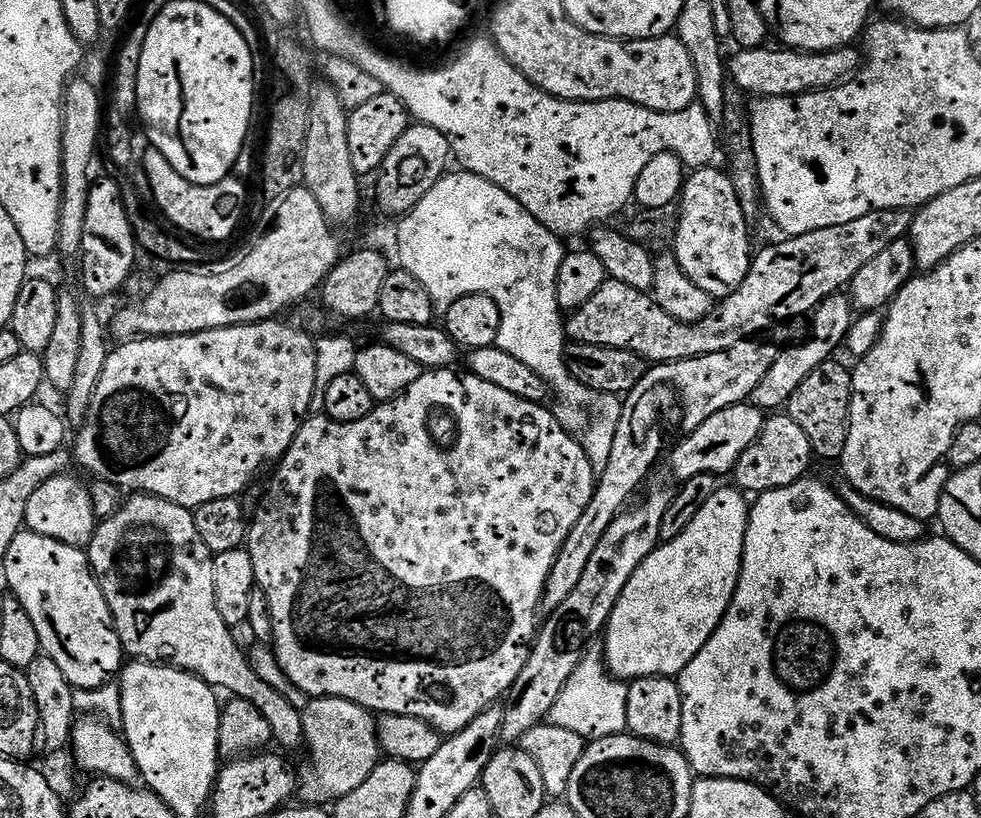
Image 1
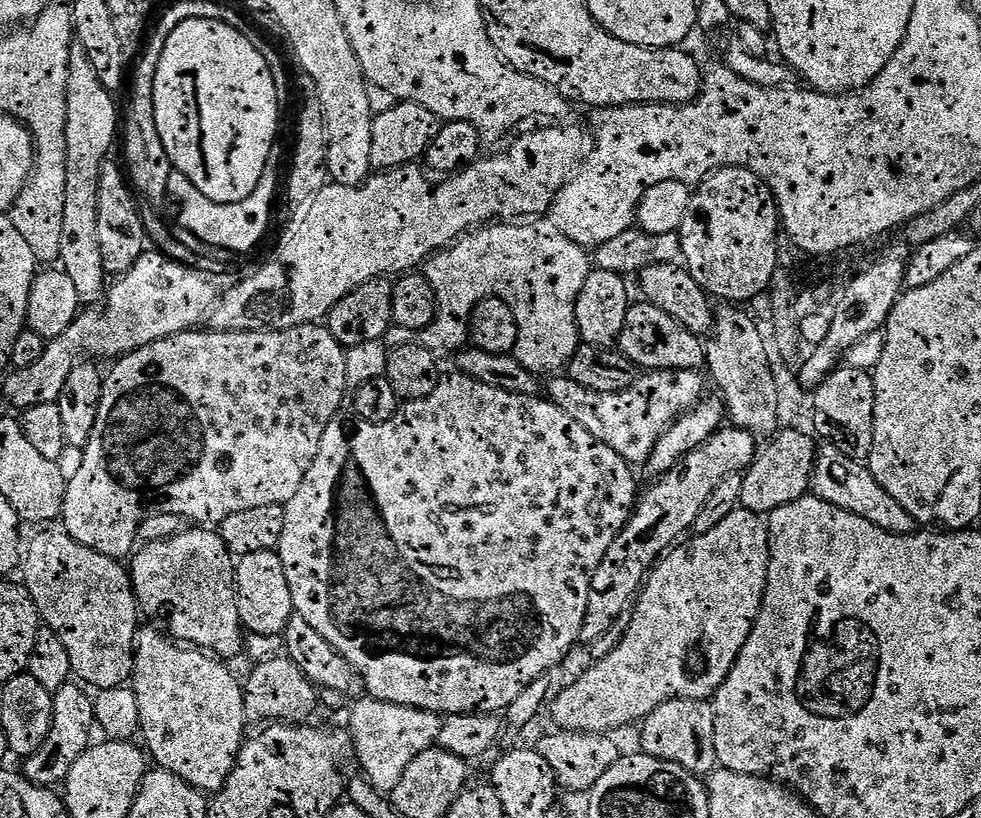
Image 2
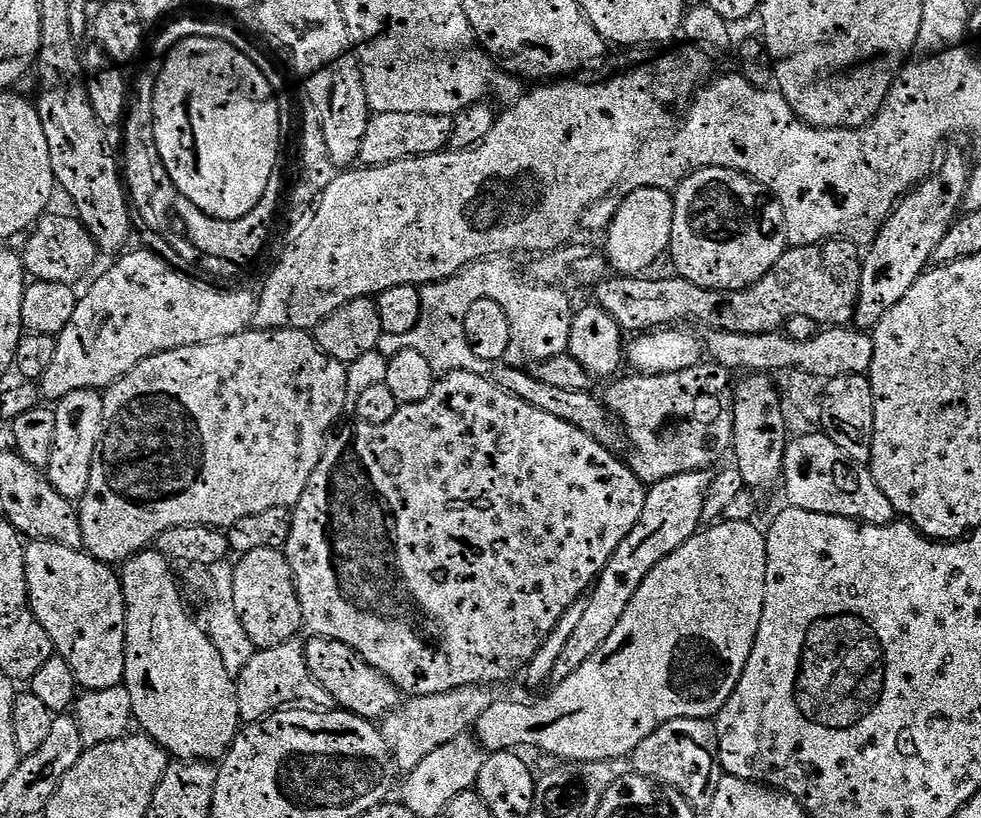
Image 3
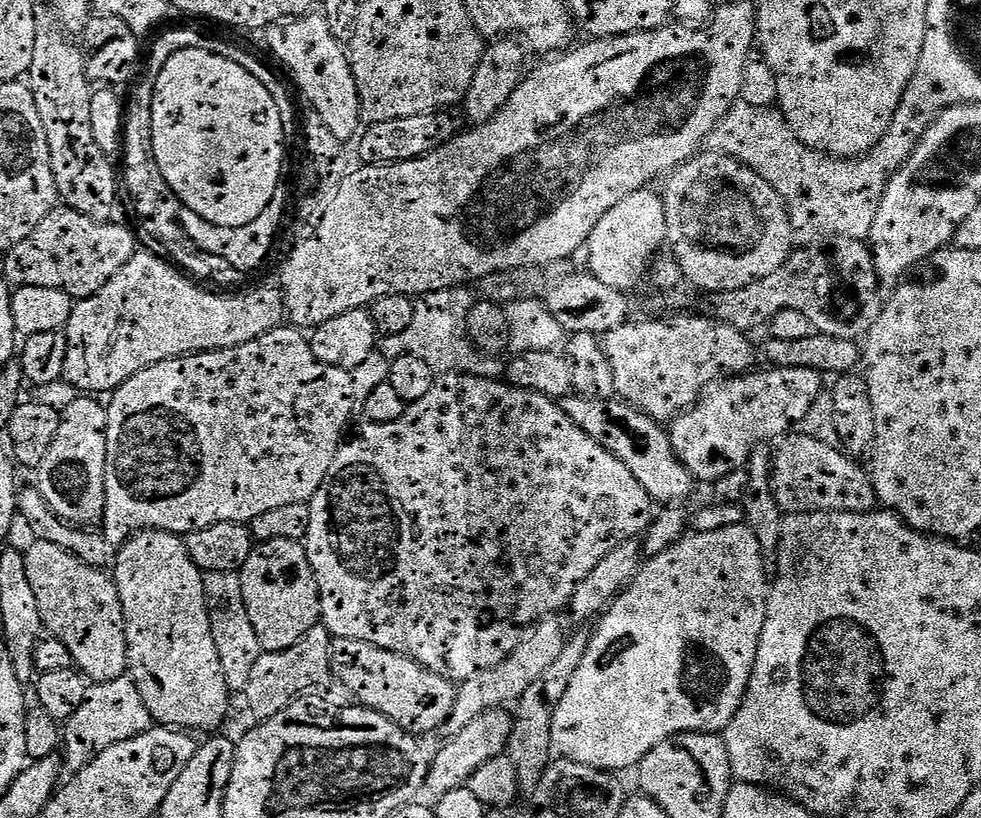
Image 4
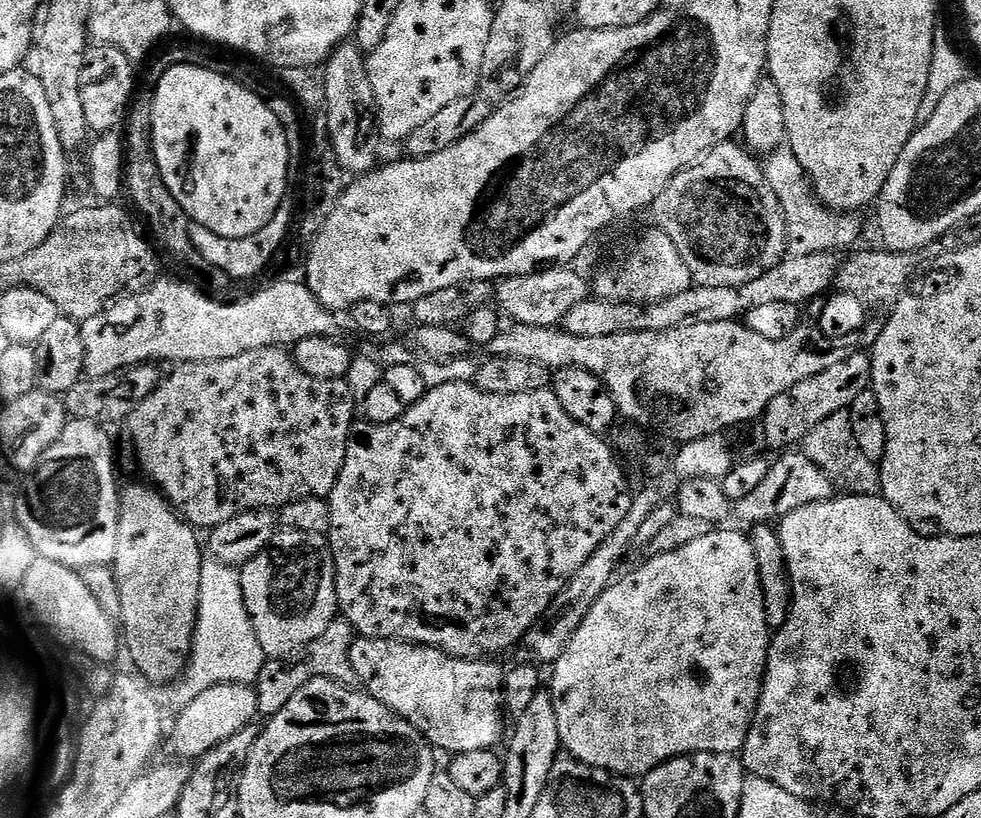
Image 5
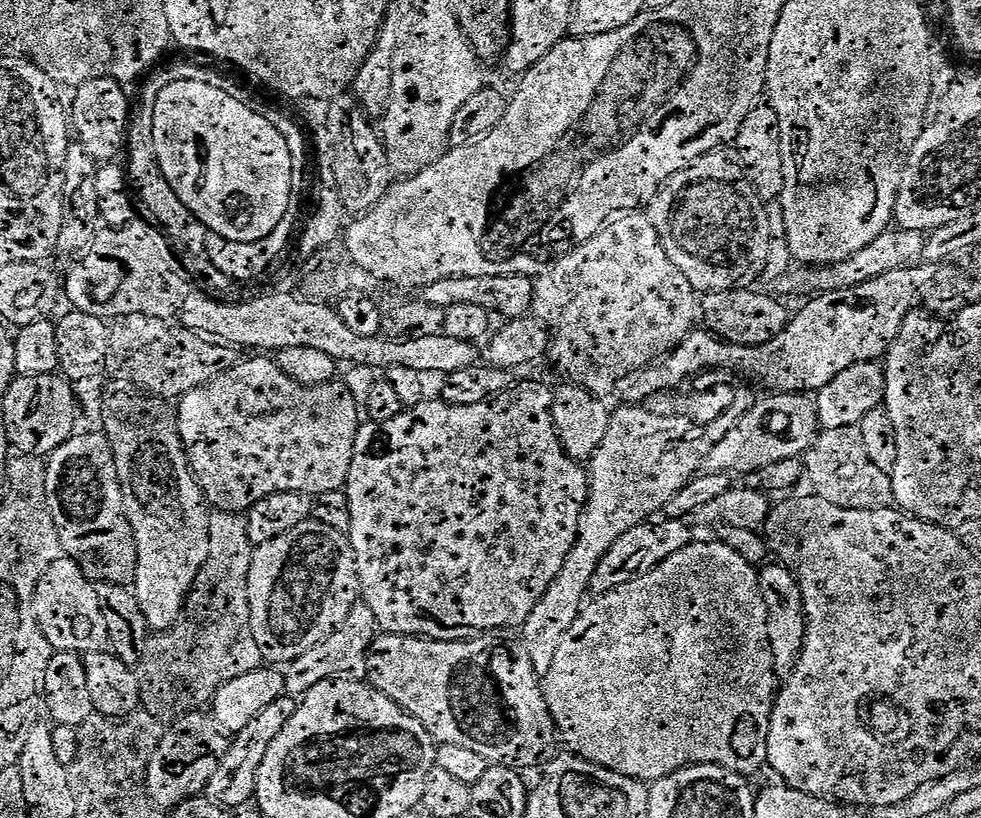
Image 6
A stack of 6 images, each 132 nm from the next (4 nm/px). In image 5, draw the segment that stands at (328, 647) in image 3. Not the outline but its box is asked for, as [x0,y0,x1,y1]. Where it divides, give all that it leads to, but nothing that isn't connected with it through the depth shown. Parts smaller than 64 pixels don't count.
[350,638,504,754]

